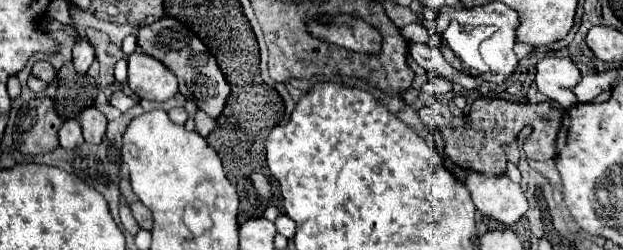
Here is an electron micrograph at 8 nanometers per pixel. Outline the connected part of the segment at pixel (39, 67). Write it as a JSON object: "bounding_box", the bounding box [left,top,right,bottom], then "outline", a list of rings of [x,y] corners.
{"bounding_box":[33,61,55,83],"outline":[[[39,61],[39,63],[33,65],[33,75],[39,77],[39,79],[43,79],[45,83],[49,83],[49,81],[55,77],[55,69],[53,69],[53,65],[47,63],[47,61]]]}

